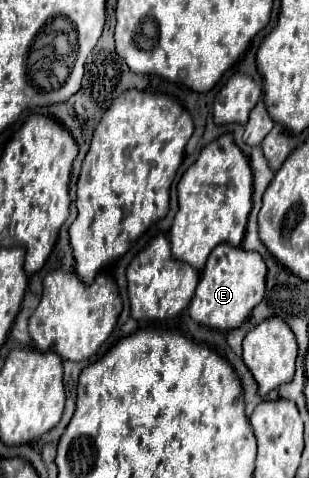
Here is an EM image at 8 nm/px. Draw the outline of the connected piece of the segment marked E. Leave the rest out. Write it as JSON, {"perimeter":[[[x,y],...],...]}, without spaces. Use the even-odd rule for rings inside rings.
{"perimeter":[[[219,244],[209,254],[207,266],[201,274],[197,292],[191,300],[191,318],[211,330],[233,330],[239,328],[253,312],[253,308],[263,300],[265,294],[265,262],[257,252],[235,248],[231,244]]]}

